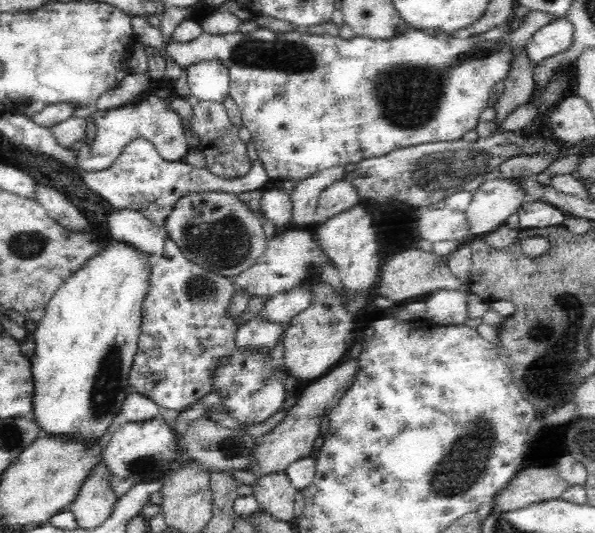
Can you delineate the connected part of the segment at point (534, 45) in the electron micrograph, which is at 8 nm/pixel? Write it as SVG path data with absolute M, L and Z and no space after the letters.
M570 17L557 18L537 29L523 45L523 54L534 66L573 44L573 24Z

